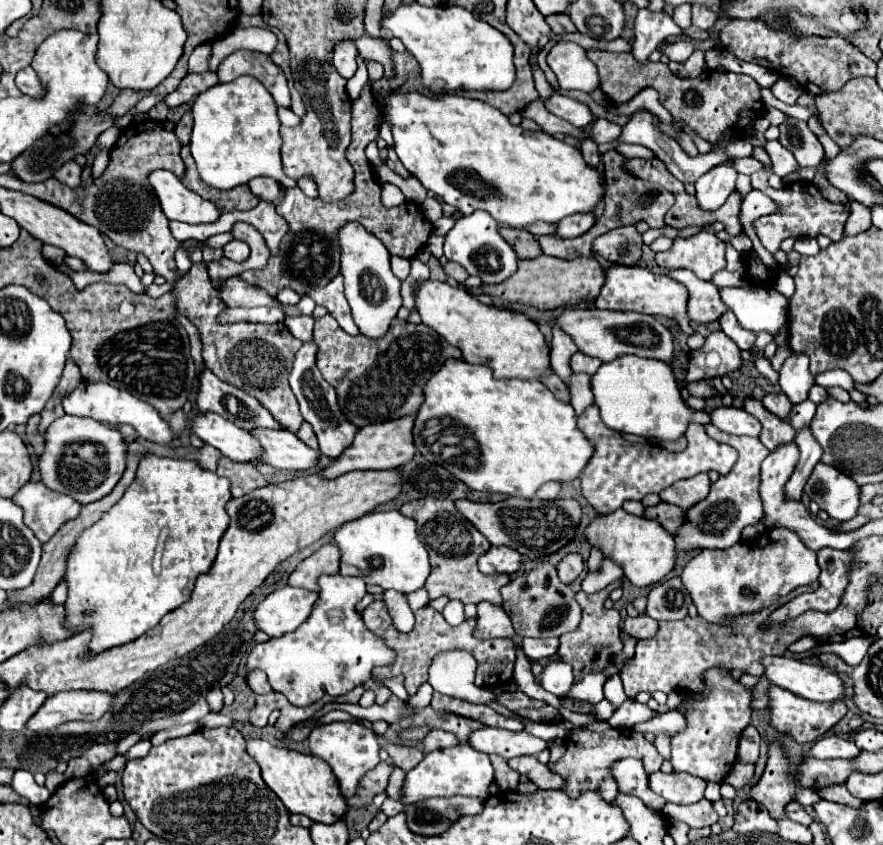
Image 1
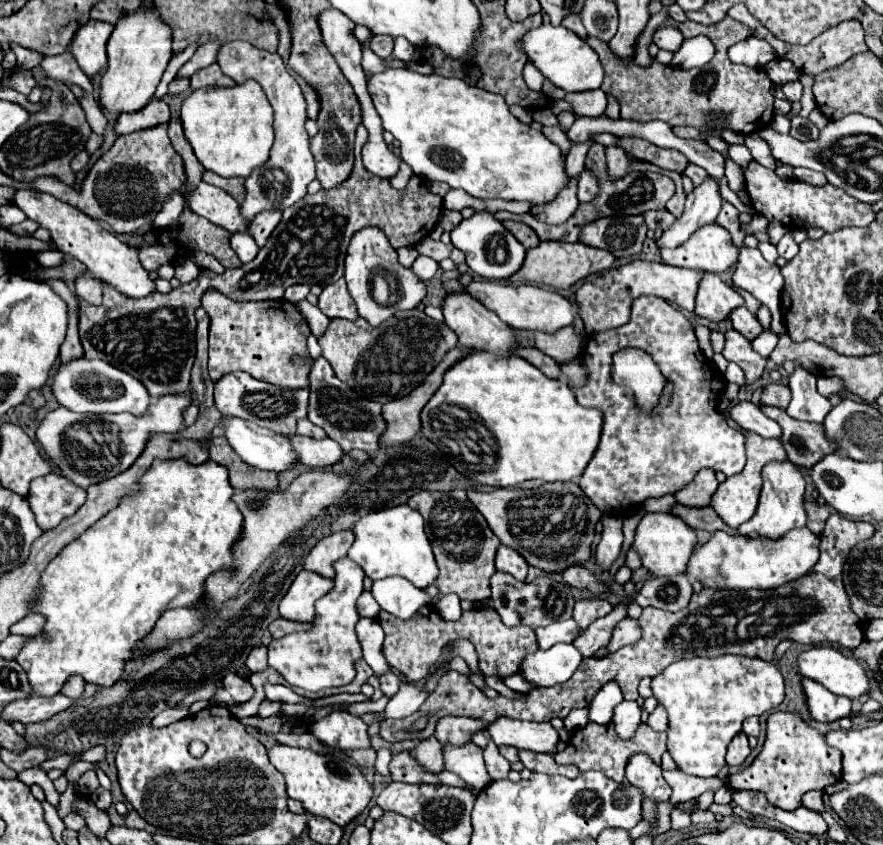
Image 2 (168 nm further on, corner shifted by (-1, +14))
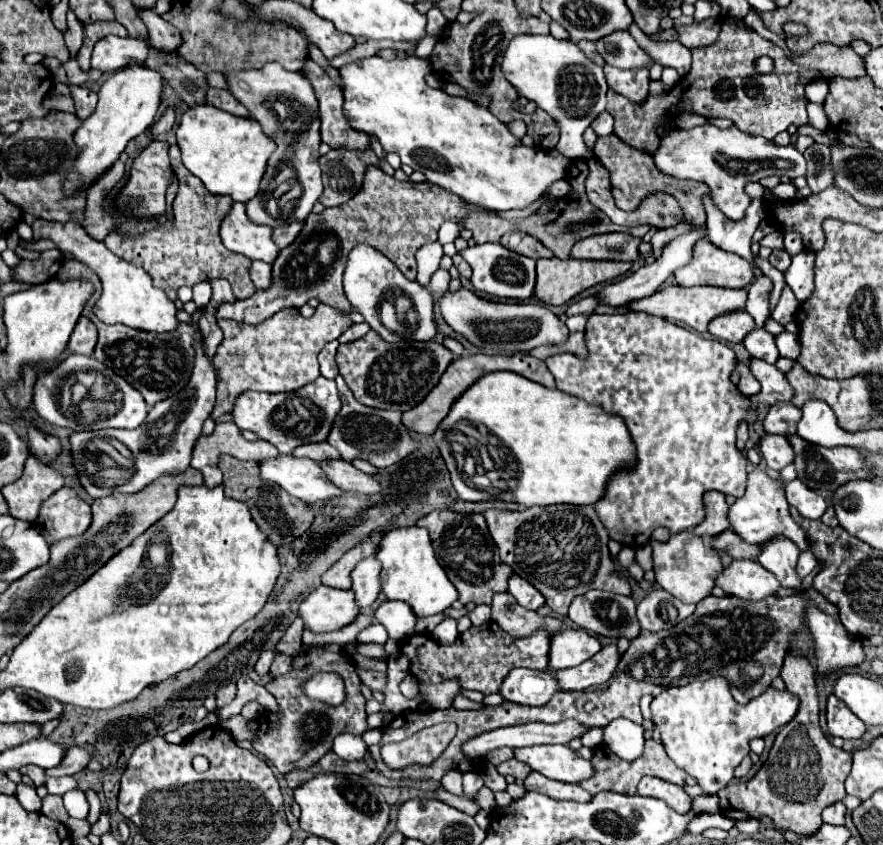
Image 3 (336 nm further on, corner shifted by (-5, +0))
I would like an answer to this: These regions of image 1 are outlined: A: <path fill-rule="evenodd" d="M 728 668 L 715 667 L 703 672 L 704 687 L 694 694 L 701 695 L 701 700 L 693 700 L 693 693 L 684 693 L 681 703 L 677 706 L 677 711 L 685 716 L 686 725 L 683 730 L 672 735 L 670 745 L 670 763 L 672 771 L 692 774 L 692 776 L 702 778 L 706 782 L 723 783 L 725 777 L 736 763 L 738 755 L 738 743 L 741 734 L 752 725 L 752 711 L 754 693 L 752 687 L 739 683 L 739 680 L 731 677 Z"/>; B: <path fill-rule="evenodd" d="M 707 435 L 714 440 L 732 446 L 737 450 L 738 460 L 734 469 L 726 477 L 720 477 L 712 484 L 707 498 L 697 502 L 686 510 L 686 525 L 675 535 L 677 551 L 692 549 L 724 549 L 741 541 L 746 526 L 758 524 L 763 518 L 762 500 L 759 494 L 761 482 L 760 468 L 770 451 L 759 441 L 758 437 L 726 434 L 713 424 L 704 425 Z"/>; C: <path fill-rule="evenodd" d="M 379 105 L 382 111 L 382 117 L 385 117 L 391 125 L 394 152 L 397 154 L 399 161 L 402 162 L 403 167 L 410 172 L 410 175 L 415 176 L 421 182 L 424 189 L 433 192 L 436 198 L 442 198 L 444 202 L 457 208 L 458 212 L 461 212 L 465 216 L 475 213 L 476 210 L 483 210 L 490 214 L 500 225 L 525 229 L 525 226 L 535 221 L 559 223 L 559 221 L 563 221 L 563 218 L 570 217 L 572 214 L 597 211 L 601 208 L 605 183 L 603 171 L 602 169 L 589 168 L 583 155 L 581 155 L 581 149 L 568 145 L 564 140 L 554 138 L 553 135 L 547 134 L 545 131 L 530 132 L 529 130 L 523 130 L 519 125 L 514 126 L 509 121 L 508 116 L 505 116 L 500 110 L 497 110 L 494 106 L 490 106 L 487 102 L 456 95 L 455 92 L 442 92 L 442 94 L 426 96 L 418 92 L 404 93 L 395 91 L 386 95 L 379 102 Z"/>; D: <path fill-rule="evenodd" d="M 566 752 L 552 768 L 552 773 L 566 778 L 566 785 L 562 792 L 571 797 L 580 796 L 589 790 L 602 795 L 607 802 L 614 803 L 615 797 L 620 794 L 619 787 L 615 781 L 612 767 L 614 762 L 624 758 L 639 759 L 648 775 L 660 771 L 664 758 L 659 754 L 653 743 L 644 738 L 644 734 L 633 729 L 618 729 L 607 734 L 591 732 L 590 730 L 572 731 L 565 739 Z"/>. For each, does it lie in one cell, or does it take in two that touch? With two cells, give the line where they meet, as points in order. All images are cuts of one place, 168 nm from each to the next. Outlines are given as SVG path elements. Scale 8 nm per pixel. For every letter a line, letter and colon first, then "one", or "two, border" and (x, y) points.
A: one
B: one
C: one
D: one

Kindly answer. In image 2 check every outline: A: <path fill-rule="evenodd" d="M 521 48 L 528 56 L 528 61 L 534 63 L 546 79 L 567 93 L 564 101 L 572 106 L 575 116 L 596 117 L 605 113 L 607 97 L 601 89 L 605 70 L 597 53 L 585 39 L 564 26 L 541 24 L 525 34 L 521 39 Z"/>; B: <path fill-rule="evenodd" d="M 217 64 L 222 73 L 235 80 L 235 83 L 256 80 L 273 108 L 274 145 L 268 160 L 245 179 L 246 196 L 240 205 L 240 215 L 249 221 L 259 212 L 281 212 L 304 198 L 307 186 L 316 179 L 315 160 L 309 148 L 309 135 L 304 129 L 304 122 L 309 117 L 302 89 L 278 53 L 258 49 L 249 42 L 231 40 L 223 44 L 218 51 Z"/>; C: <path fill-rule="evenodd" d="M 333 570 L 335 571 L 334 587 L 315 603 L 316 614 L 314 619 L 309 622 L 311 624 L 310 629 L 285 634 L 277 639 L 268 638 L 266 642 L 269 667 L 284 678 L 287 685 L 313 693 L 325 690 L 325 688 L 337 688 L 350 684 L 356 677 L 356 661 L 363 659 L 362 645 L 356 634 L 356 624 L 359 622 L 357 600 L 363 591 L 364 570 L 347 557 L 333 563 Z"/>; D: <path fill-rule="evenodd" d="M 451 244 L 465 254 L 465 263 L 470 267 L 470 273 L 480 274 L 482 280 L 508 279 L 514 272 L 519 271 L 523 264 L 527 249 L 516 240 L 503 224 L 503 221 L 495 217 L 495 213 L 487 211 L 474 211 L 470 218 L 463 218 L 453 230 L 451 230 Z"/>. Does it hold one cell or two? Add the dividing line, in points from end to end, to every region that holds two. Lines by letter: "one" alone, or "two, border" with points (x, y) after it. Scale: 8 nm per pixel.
A: two, border (600, 88), (577, 92), (569, 91), (567, 93)
B: one
C: one
D: one

